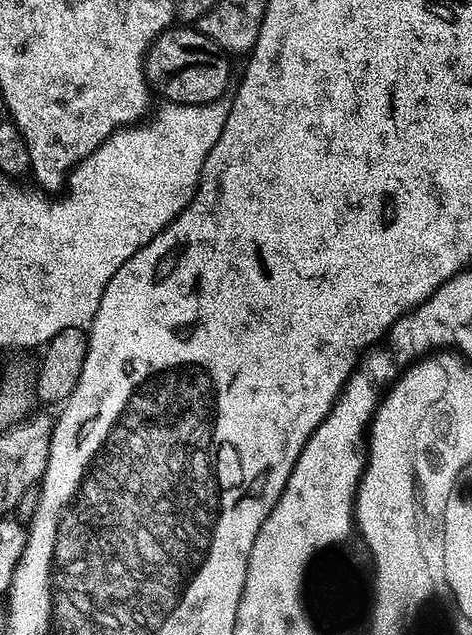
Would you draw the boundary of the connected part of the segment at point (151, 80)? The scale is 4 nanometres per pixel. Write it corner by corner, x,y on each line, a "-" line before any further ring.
172,25
152,40
143,56
143,77
147,86
168,103
208,103
220,98
230,79
228,56
194,26

